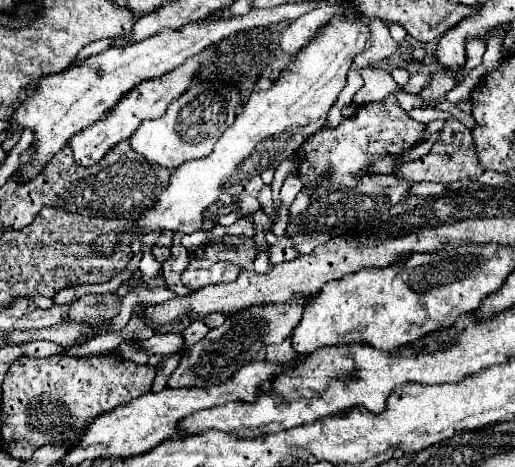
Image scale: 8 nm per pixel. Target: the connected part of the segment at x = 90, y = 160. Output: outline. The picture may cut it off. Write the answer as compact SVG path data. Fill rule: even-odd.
M207 48L205 52L189 58L187 62L183 62L177 70L173 70L171 74L167 76L161 76L161 78L155 78L155 80L145 80L145 84L139 84L135 90L131 90L109 114L105 120L99 120L99 124L93 124L91 128L85 128L81 130L79 134L75 134L67 144L71 146L73 150L73 158L79 166L83 168L89 168L93 164L97 164L113 146L117 146L119 142L127 140L143 120L151 120L151 118L159 118L165 114L167 106L179 96L183 94L191 82L193 82L193 76L195 76L195 70L199 68L199 64L203 60L209 60L211 56L215 54L213 48Z

